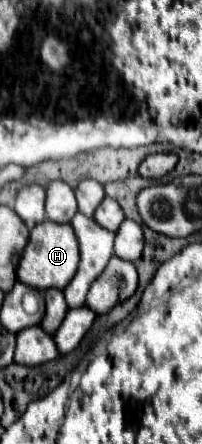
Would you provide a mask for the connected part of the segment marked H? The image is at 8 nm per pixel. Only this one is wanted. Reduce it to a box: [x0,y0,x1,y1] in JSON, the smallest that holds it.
[18,221,80,289]

